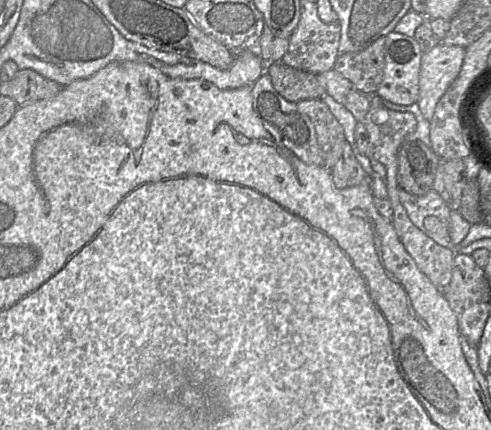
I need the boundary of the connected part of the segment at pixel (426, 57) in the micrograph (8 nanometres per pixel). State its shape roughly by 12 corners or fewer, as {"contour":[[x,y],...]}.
{"contour":[[463,47],[422,53],[416,103],[431,120],[457,78]]}

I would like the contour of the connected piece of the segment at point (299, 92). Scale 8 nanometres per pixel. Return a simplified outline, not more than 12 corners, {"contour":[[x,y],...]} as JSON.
{"contour":[[267,63],[274,89],[297,103],[326,94],[318,74]]}

